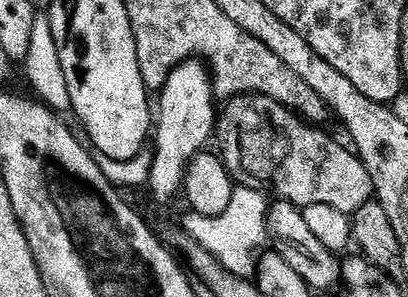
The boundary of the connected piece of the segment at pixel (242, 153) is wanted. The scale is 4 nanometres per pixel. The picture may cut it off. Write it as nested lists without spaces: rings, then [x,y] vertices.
[[[240,94],[236,98],[227,99],[225,106],[228,107],[225,110],[223,107],[219,115],[214,138],[217,143],[220,141],[219,153],[233,183],[275,196],[285,202],[293,202],[301,208],[310,204],[330,204],[330,208],[338,208],[338,212],[349,216],[354,216],[358,208],[373,201],[370,172],[366,172],[359,154],[347,145],[339,146],[324,128],[305,122],[289,106],[283,106],[281,102],[265,94]]]

